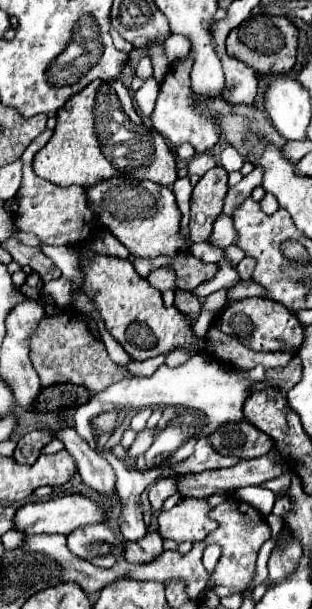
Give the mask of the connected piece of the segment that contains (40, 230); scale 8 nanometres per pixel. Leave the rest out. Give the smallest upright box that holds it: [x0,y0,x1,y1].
[16,130,94,246]

